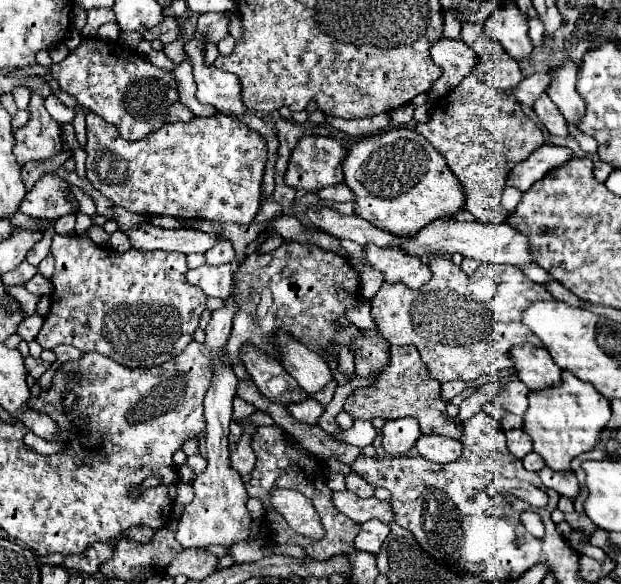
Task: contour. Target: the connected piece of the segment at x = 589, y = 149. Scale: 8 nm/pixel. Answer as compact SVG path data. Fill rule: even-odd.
M578 129L577 132L575 132L574 136L578 140L579 146L583 152L586 154L593 154L597 152L598 145L594 138L582 133Z

